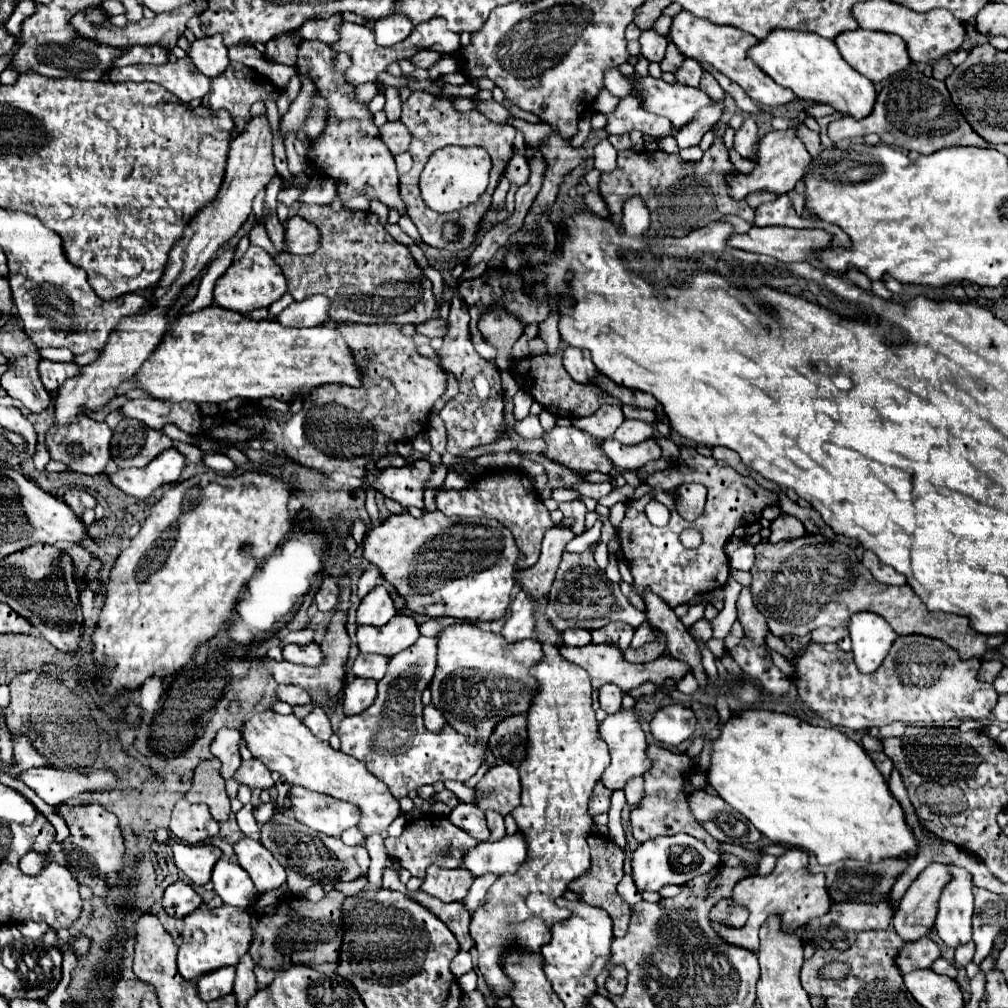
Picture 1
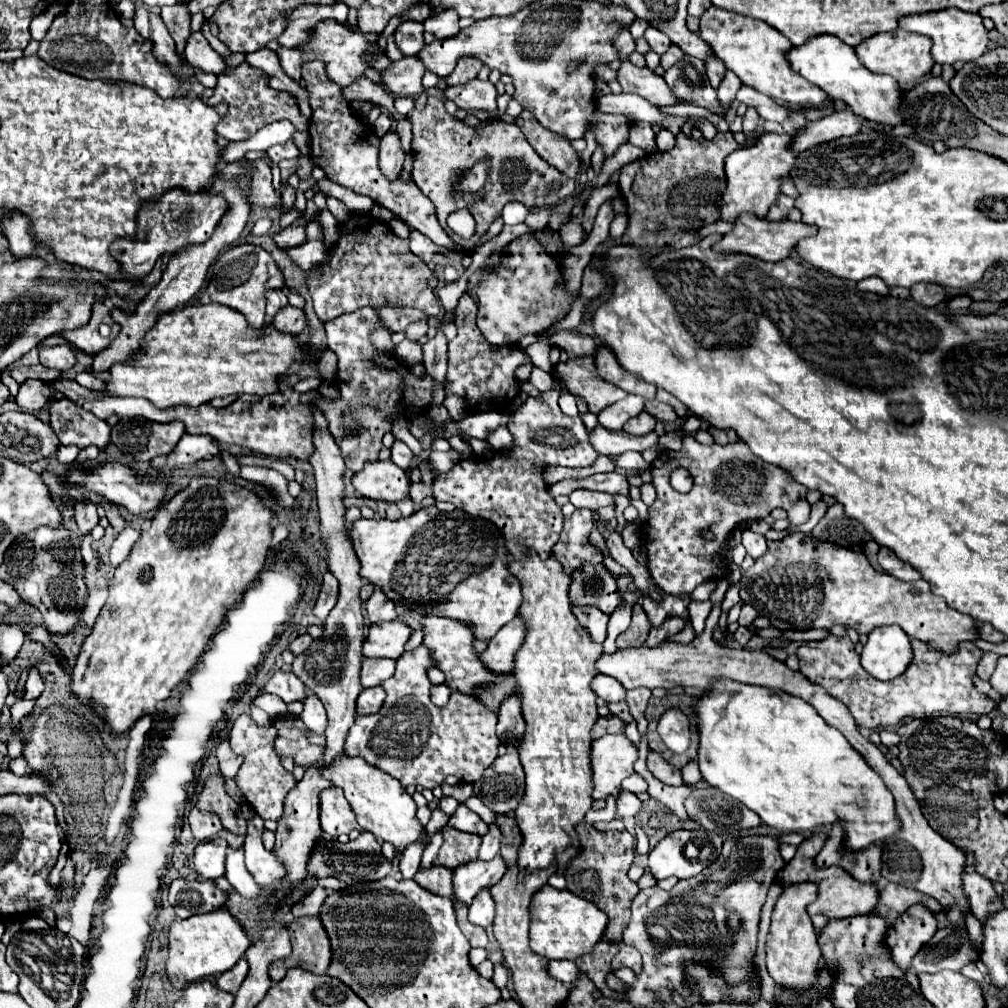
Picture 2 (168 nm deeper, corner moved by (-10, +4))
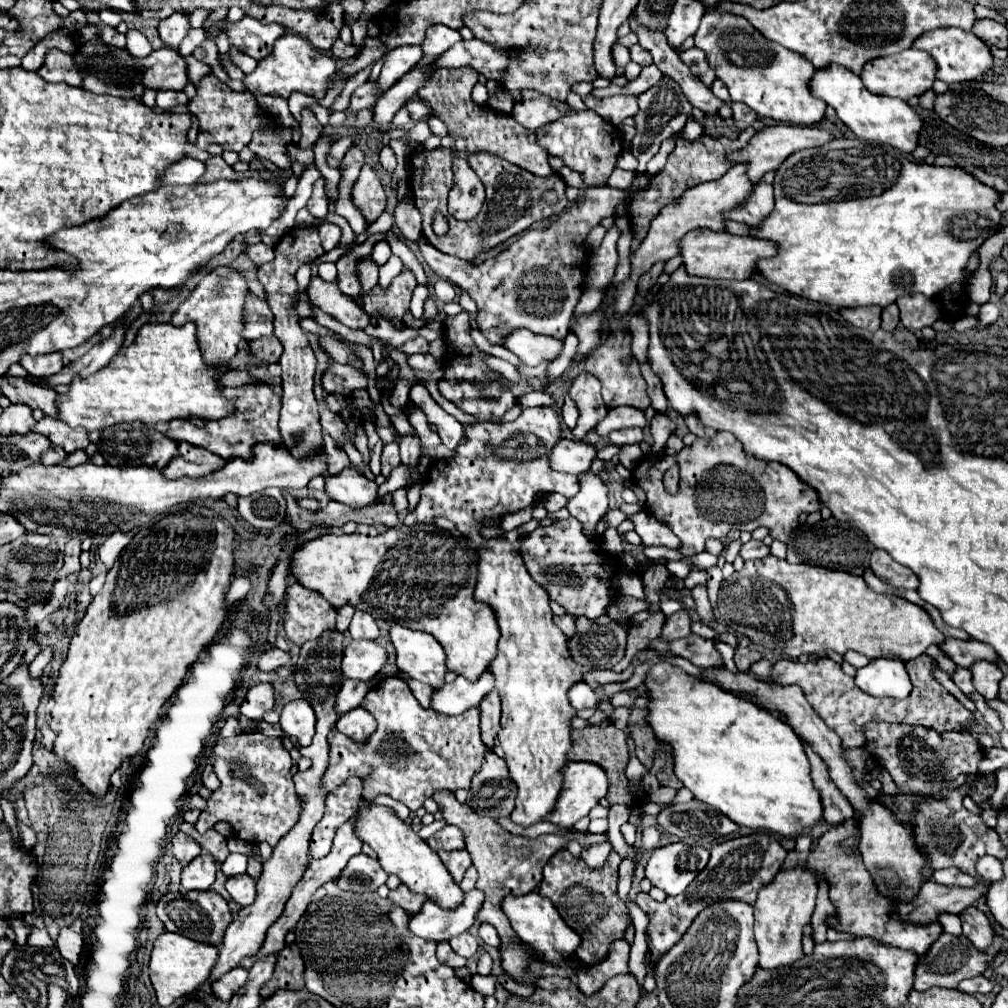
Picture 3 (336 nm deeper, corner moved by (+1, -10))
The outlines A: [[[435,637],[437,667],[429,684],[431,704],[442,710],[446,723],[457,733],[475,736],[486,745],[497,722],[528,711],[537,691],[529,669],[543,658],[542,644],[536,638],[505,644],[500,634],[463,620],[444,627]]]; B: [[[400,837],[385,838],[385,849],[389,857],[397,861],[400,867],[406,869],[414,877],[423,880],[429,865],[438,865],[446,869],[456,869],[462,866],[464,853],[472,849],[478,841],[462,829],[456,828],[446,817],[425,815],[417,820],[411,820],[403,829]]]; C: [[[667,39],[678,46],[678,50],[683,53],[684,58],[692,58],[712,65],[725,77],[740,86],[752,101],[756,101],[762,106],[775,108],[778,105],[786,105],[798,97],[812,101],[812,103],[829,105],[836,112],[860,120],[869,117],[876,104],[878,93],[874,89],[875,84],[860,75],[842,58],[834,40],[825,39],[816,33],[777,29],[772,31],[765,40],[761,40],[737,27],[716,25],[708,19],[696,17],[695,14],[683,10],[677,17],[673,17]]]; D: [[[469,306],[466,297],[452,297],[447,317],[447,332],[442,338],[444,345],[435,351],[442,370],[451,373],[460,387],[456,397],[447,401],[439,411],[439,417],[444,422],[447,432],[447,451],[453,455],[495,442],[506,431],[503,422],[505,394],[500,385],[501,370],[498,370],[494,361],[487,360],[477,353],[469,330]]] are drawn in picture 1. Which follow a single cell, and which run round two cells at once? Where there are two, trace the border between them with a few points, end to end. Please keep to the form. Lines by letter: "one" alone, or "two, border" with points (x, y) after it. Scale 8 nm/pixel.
A: one
B: one
C: two, border (761, 40), (748, 50), (748, 55), (764, 72), (780, 85), (789, 88), (797, 96)
D: one

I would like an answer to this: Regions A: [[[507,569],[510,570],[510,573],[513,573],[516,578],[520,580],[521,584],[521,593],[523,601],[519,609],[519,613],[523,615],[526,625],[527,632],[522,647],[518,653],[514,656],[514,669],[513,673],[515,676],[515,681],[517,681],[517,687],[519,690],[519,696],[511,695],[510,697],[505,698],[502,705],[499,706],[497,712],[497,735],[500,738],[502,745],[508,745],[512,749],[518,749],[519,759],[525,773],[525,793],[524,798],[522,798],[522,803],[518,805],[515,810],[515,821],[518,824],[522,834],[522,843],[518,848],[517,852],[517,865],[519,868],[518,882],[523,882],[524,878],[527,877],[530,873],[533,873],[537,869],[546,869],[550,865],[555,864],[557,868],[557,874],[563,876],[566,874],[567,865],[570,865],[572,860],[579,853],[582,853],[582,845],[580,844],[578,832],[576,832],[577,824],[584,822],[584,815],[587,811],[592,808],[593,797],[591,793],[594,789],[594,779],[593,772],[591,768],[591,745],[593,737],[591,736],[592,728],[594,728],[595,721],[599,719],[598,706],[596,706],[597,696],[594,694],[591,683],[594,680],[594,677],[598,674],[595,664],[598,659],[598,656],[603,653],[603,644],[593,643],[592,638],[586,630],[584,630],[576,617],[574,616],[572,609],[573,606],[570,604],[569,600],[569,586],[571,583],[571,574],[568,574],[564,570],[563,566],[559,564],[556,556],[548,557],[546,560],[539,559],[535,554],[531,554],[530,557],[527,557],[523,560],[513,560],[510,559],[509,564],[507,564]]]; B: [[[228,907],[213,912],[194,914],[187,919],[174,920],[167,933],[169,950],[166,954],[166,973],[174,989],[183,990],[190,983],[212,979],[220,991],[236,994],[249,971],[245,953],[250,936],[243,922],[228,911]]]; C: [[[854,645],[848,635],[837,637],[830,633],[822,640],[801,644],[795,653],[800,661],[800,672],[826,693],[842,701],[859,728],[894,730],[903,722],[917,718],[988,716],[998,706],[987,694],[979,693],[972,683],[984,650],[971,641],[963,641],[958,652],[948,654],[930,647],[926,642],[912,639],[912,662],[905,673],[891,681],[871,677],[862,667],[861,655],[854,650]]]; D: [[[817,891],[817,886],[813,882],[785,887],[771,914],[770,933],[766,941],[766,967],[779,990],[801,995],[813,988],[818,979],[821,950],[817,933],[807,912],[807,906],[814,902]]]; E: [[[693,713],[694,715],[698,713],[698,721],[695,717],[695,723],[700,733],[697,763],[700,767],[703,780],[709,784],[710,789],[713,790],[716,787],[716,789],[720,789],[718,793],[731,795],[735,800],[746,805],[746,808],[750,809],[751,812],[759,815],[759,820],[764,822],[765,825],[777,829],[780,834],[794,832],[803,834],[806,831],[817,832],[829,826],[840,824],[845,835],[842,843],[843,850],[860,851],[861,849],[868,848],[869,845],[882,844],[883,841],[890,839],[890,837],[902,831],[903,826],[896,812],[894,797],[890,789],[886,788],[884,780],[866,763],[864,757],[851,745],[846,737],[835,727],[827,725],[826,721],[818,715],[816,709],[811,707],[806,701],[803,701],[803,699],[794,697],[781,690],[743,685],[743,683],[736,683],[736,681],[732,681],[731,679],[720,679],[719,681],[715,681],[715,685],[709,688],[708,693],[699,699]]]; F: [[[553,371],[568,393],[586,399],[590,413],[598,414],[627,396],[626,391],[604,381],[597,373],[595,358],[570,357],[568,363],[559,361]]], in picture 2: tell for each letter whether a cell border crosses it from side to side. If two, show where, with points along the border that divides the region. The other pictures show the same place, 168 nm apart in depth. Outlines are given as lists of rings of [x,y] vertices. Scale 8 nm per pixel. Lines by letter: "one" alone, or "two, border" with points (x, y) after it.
A: two, border (520, 695), (521, 712), (525, 728), (518, 748)
B: two, border (244, 958), (240, 958), (229, 969), (218, 974), (213, 980)
C: one
D: one
E: one
F: one

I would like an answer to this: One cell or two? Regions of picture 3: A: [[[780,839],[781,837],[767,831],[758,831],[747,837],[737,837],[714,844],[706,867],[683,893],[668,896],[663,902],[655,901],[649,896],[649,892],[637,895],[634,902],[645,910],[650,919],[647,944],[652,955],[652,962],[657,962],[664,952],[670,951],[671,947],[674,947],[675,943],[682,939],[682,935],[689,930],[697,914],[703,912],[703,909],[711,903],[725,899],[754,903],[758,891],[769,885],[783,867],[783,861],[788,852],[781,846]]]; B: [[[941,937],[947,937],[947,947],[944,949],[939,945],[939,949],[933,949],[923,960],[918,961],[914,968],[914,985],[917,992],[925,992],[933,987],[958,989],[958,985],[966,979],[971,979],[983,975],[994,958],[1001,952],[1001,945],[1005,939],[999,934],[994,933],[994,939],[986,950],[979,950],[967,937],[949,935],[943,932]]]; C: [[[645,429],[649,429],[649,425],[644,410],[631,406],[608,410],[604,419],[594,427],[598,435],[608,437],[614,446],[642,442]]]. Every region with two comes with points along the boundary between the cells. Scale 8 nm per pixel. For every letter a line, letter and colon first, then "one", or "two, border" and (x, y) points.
A: one
B: one
C: two, border (643, 430), (638, 426), (627, 426), (614, 429), (606, 436)

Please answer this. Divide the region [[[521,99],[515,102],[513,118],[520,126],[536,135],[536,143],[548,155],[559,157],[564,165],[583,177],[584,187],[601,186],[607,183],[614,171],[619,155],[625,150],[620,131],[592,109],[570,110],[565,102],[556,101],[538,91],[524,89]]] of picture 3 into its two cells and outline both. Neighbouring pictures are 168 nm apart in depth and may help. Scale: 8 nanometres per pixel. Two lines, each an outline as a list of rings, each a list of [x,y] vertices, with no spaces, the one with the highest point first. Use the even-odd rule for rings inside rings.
[[[524,89],[521,99],[515,102],[513,118],[520,126],[528,130],[539,130],[547,123],[552,123],[569,114],[570,108],[565,102],[556,101],[538,91]]]
[[[588,108],[584,111],[569,110],[569,114],[539,127],[534,133],[536,143],[548,155],[559,157],[565,166],[583,177],[584,187],[605,185],[615,169],[619,155],[625,150],[618,128]]]

